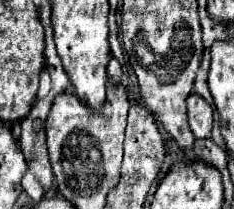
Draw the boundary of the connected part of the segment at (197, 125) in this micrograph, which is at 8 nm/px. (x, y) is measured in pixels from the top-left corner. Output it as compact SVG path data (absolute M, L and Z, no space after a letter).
M191 93L187 99L187 115L189 115L189 127L195 135L195 139L207 139L211 137L211 125L213 125L213 109L209 103Z

